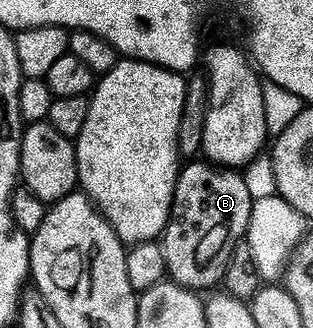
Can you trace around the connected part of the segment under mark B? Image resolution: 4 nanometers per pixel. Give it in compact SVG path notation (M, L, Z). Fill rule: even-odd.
M196 158L185 163L176 174L172 209L158 240L162 258L166 258L167 279L173 280L175 284L181 284L184 288L190 288L197 294L203 293L203 288L219 285L224 279L237 244L247 237L252 202L250 190L246 190L243 171L225 168L222 164L214 164L204 158Z

